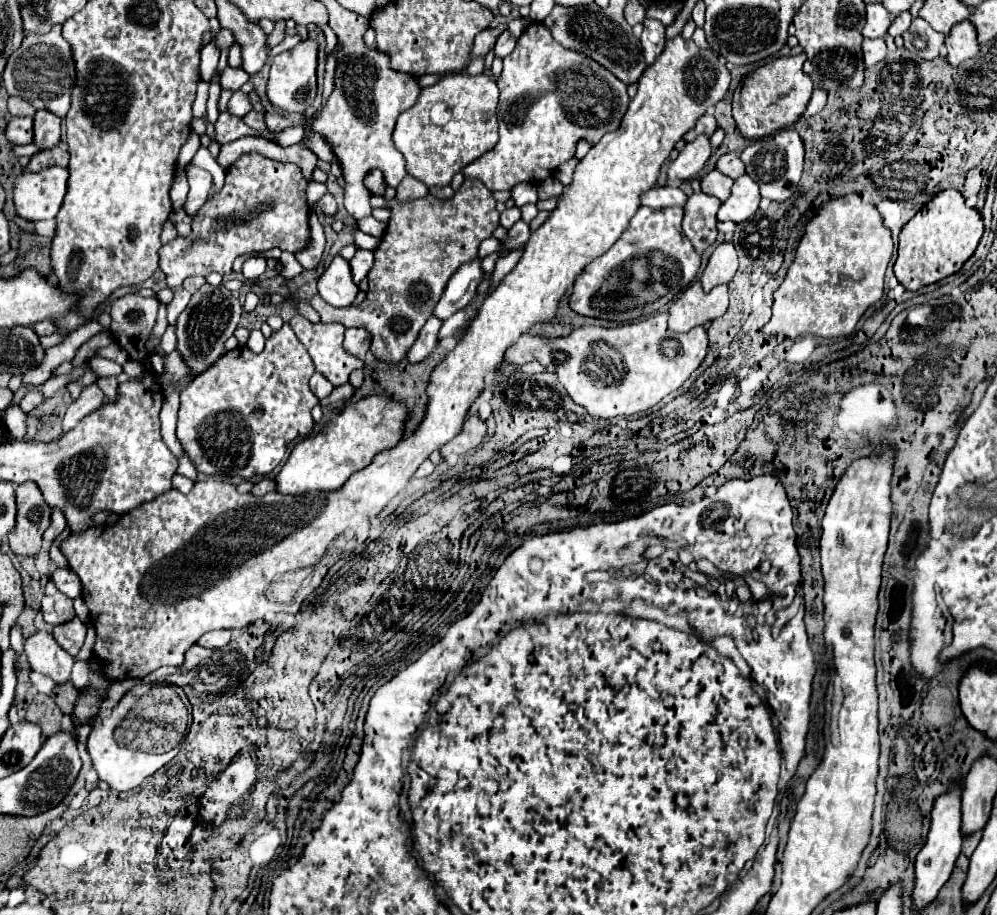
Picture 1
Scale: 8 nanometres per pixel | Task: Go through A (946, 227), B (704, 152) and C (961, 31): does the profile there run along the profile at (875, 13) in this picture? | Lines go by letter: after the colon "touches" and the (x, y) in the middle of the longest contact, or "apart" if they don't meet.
A: apart
B: apart
C: apart

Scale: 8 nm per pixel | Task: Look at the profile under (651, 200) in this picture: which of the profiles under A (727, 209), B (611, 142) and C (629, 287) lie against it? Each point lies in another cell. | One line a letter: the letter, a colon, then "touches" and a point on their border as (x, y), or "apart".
A: apart
B: touches (644, 193)
C: touches (661, 208)

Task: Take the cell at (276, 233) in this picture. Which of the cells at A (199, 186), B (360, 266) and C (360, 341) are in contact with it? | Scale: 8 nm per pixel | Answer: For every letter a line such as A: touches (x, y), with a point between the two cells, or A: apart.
A: touches (200, 207)
B: apart
C: apart

